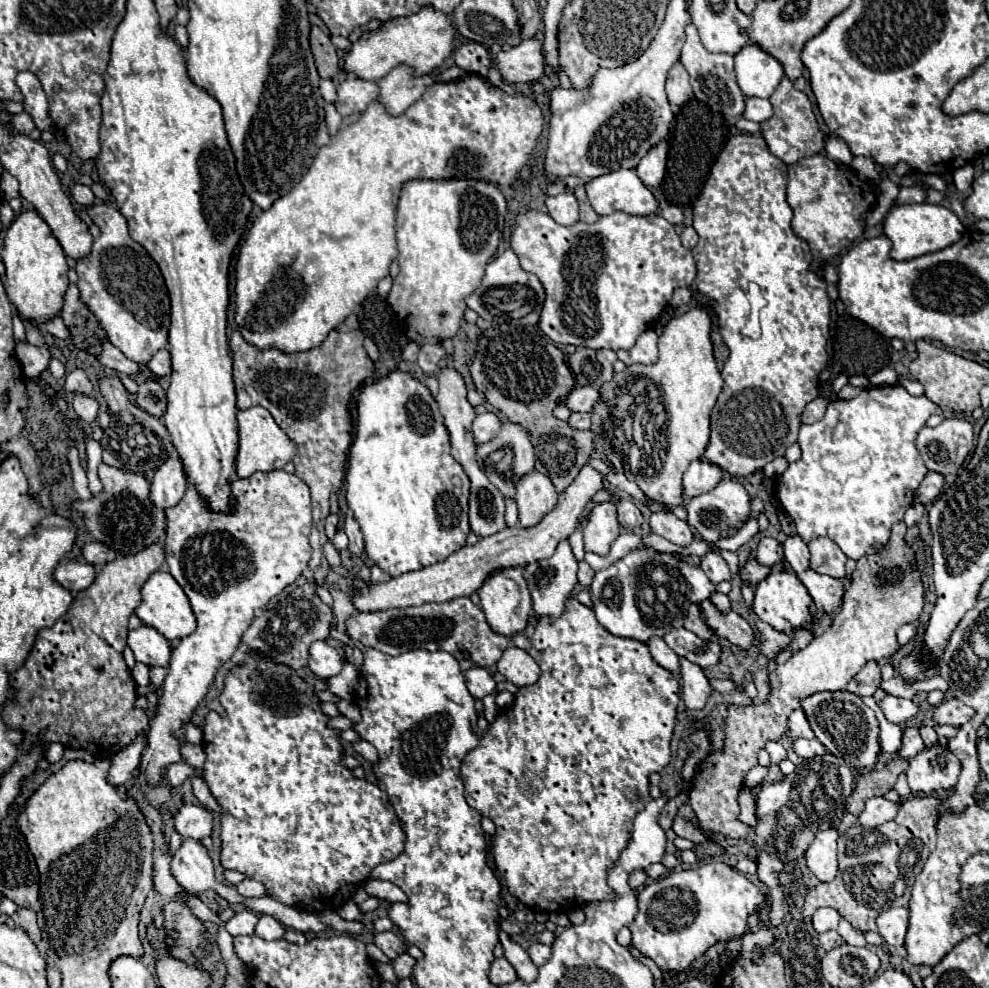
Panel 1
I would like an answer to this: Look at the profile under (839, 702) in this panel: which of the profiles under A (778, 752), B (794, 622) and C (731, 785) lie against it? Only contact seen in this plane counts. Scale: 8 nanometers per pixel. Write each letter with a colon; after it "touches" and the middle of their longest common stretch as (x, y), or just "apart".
A: apart
B: apart
C: touches (819, 691)

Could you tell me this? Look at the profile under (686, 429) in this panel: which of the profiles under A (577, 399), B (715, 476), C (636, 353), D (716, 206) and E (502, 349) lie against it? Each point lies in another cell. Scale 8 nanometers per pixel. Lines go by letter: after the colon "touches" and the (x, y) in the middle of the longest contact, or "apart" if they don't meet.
A: touches (597, 399)
B: touches (683, 473)
C: touches (657, 355)
D: touches (711, 411)
E: touches (594, 440)

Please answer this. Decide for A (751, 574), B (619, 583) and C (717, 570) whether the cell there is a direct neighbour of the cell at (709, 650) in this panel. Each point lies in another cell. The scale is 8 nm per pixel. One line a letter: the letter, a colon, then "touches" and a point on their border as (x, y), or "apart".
A: apart
B: touches (672, 629)
C: apart

